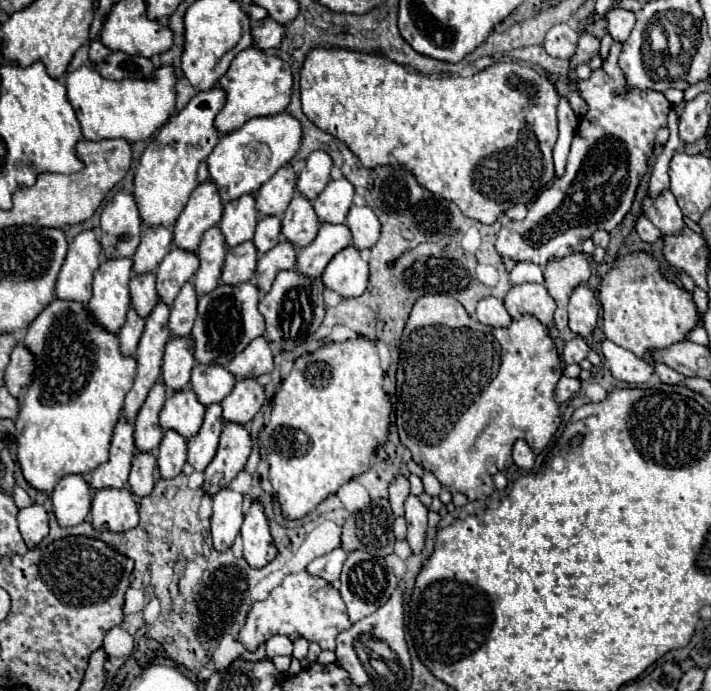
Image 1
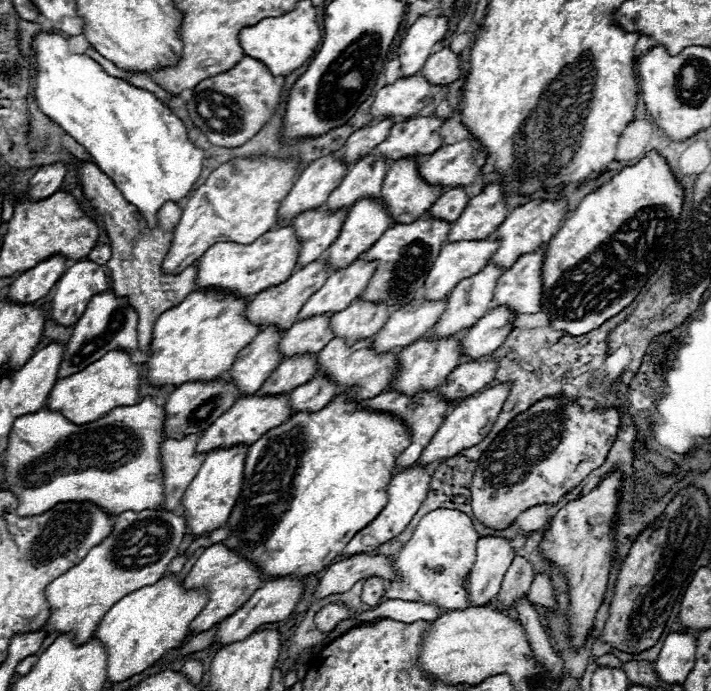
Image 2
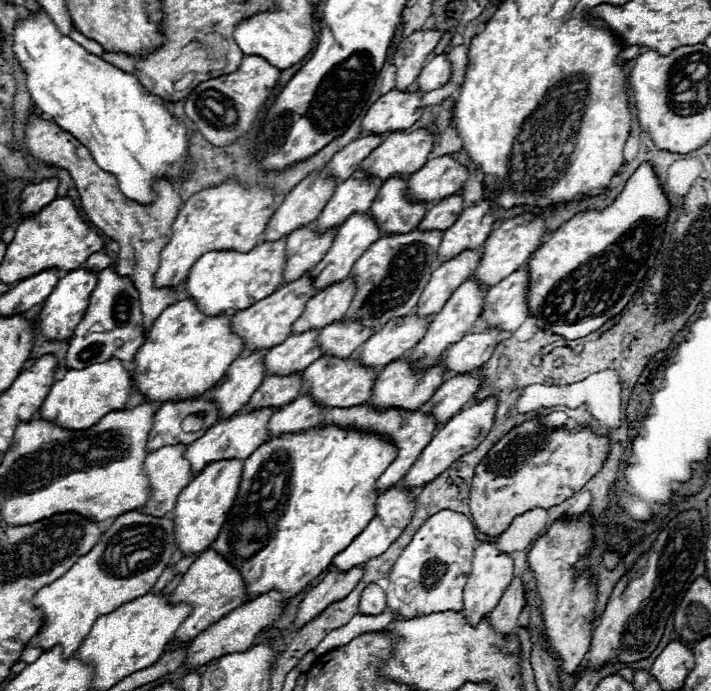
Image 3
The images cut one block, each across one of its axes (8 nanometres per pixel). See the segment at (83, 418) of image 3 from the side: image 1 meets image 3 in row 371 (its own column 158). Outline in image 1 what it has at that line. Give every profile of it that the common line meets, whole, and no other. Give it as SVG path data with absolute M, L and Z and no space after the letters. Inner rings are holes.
M80 66L66 76L68 100L76 112L86 140L124 138L128 142L148 140L152 134L166 124L176 104L176 78L170 66L158 66L152 82L144 80L108 80L92 66Z

